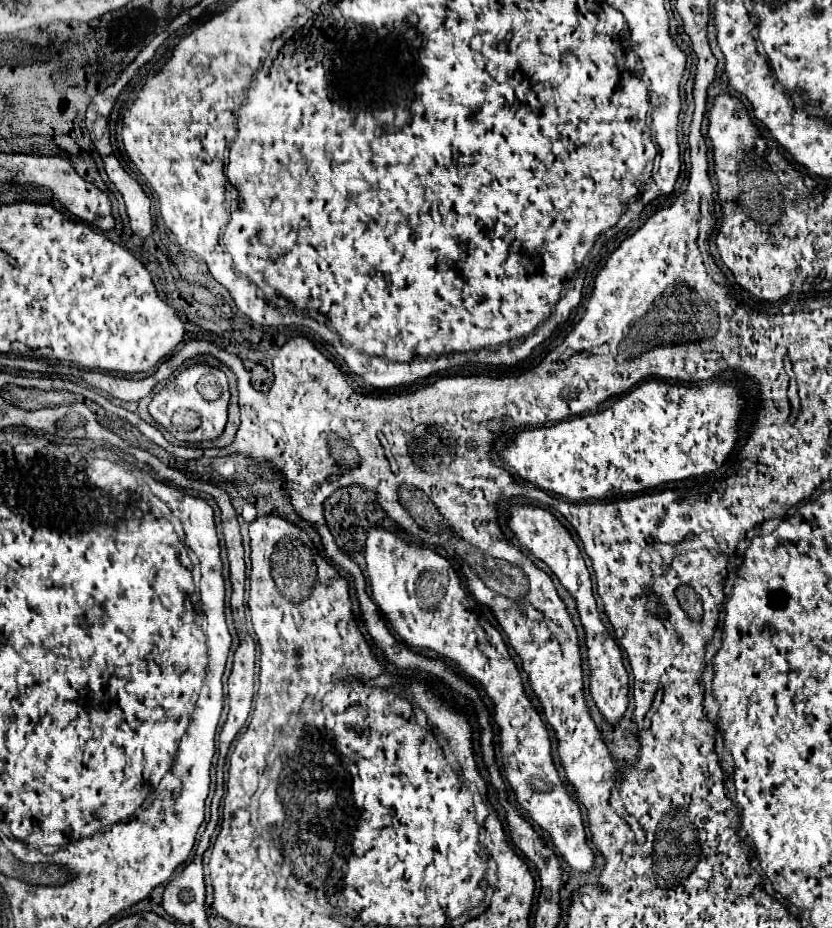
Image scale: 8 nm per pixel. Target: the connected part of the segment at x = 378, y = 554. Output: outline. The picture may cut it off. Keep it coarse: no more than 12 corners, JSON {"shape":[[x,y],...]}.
{"shape":[[369,529],[373,603],[415,649],[495,707],[503,775],[571,869],[589,871],[579,803],[503,639],[443,555]]}

